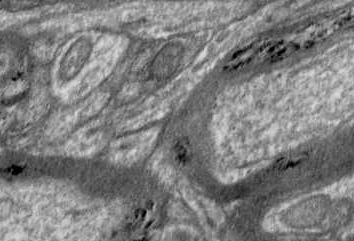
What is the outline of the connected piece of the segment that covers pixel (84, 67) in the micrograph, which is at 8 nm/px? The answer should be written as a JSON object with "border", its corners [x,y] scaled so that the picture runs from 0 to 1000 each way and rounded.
{"border":[[[277,120],[232,124],[186,162],[138,270],[138,378],[155,423],[147,448],[158,444],[158,436],[203,440],[294,344],[356,224],[373,170],[376,162],[353,137]]]}

